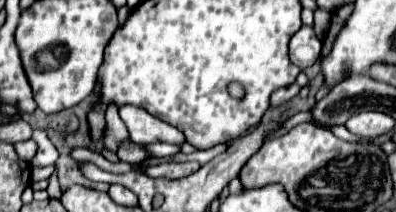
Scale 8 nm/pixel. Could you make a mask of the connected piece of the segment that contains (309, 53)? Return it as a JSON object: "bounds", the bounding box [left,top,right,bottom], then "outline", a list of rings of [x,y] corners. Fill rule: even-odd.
{"bounds":[290,25,322,69],"outline":[[[302,25],[290,39],[290,61],[300,69],[314,65],[320,57],[320,51],[322,43],[318,41],[310,25]]]}

